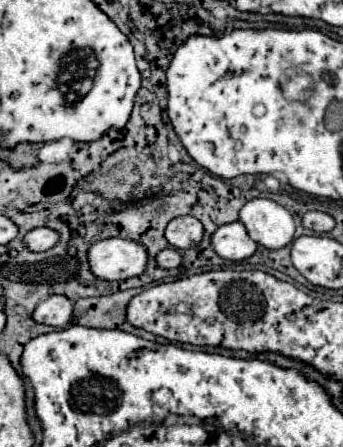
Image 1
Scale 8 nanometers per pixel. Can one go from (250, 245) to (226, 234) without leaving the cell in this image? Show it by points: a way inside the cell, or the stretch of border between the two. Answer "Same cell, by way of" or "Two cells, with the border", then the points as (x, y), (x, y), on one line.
Same cell, by way of (238, 235)

